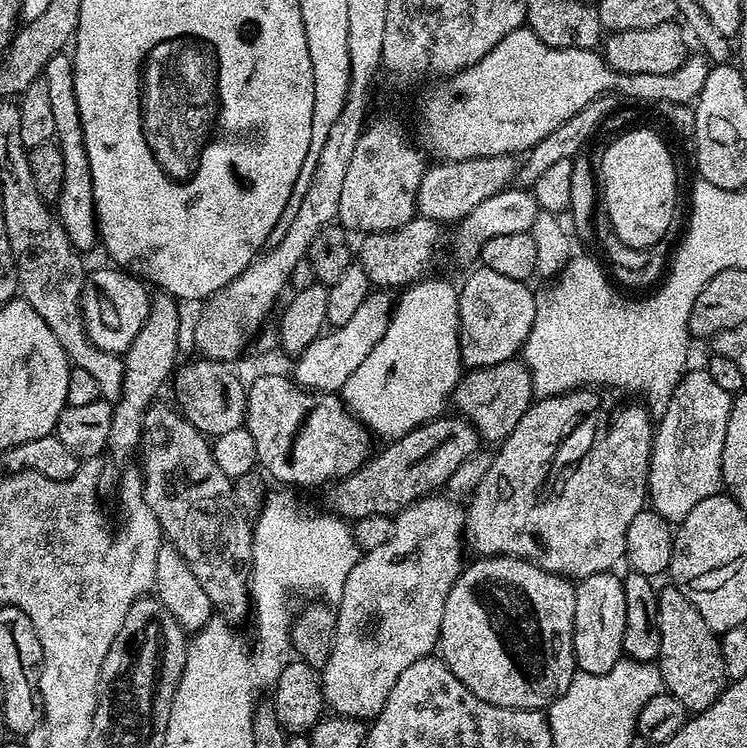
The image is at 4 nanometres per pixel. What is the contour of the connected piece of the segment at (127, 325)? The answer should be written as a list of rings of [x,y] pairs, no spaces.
[[[115,266],[107,267],[98,269],[93,276],[91,273],[90,282],[85,283],[82,297],[84,331],[94,346],[107,352],[123,354],[142,330],[151,310],[150,288],[138,276]]]

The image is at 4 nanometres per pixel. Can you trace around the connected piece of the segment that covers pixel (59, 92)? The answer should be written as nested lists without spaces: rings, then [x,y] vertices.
[[[67,51],[54,54],[54,58],[46,62],[42,79],[46,82],[50,93],[50,107],[56,127],[54,140],[62,150],[62,163],[66,165],[66,174],[62,178],[62,190],[58,201],[58,219],[76,249],[85,250],[84,248],[92,248],[95,244],[97,247],[96,199],[92,193],[88,151],[84,145],[82,122],[78,114],[78,98],[74,94],[74,66],[71,55]]]

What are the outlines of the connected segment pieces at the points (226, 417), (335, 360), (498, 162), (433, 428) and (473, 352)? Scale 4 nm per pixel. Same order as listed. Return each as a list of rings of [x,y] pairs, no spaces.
[[[195,358],[189,364],[181,363],[174,373],[174,384],[176,380],[175,407],[180,415],[185,416],[198,431],[203,432],[209,438],[215,438],[226,434],[229,430],[238,430],[245,427],[244,415],[246,414],[246,402],[248,393],[245,381],[240,381],[231,372],[229,365],[222,360],[209,360],[207,358]]]
[[[372,290],[362,302],[362,306],[351,315],[350,322],[325,331],[306,346],[304,352],[295,357],[294,379],[301,389],[317,394],[336,394],[344,389],[350,374],[366,362],[370,350],[382,342],[392,321],[394,296],[388,290]]]
[[[483,156],[473,160],[445,160],[433,165],[424,169],[416,195],[416,210],[419,215],[448,226],[451,220],[459,222],[474,206],[509,187],[515,181],[518,160],[516,156]]]
[[[441,414],[434,420],[427,420],[405,436],[385,443],[385,448],[381,452],[379,449],[359,470],[339,477],[327,489],[324,504],[328,508],[325,509],[349,522],[370,518],[370,514],[395,517],[415,500],[439,493],[447,485],[450,474],[454,474],[454,470],[458,470],[458,466],[462,466],[462,462],[466,462],[466,458],[470,458],[470,454],[478,451],[482,444],[476,427],[469,420],[459,414],[448,415]]]
[[[483,266],[477,268],[459,285],[460,301],[458,302],[458,318],[460,319],[460,362],[465,369],[485,368],[498,362],[513,359],[523,349],[528,340],[530,330],[536,317],[535,291],[528,289],[529,285],[522,280],[506,278],[506,274],[498,274],[498,270],[490,270]]]

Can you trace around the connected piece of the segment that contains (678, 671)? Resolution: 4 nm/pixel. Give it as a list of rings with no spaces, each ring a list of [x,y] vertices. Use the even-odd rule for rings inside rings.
[[[675,586],[661,587],[658,598],[658,630],[662,634],[662,646],[658,667],[668,695],[678,698],[682,706],[692,714],[706,710],[721,696],[729,683],[726,662],[722,662],[720,636],[706,626],[702,614]]]

